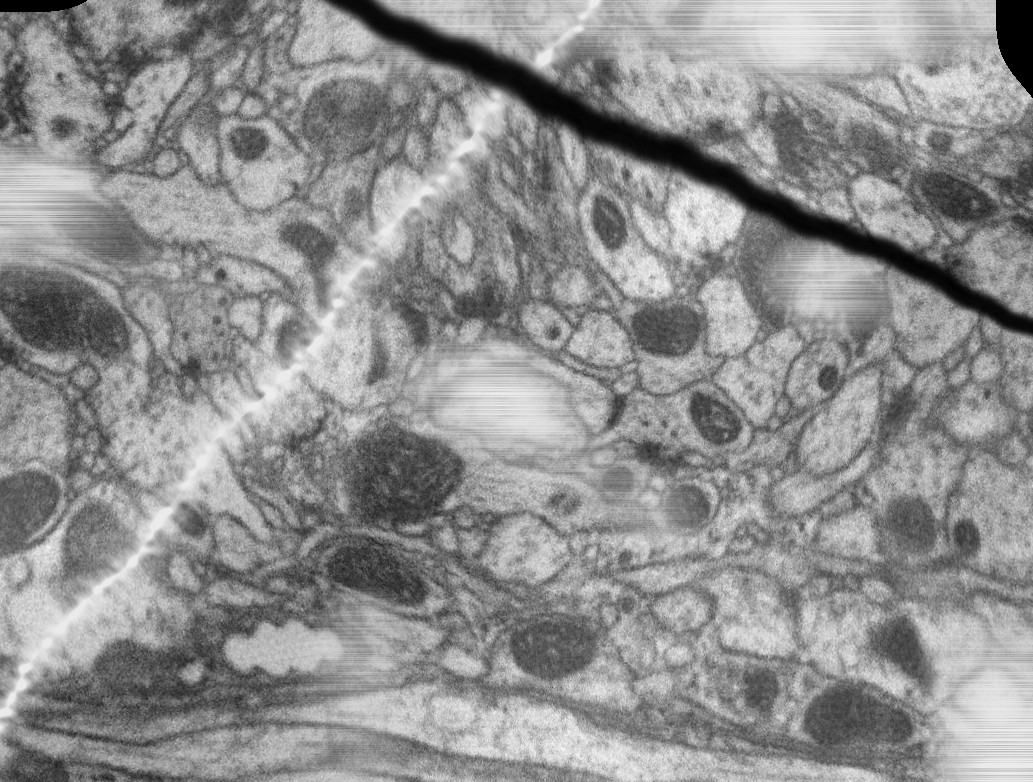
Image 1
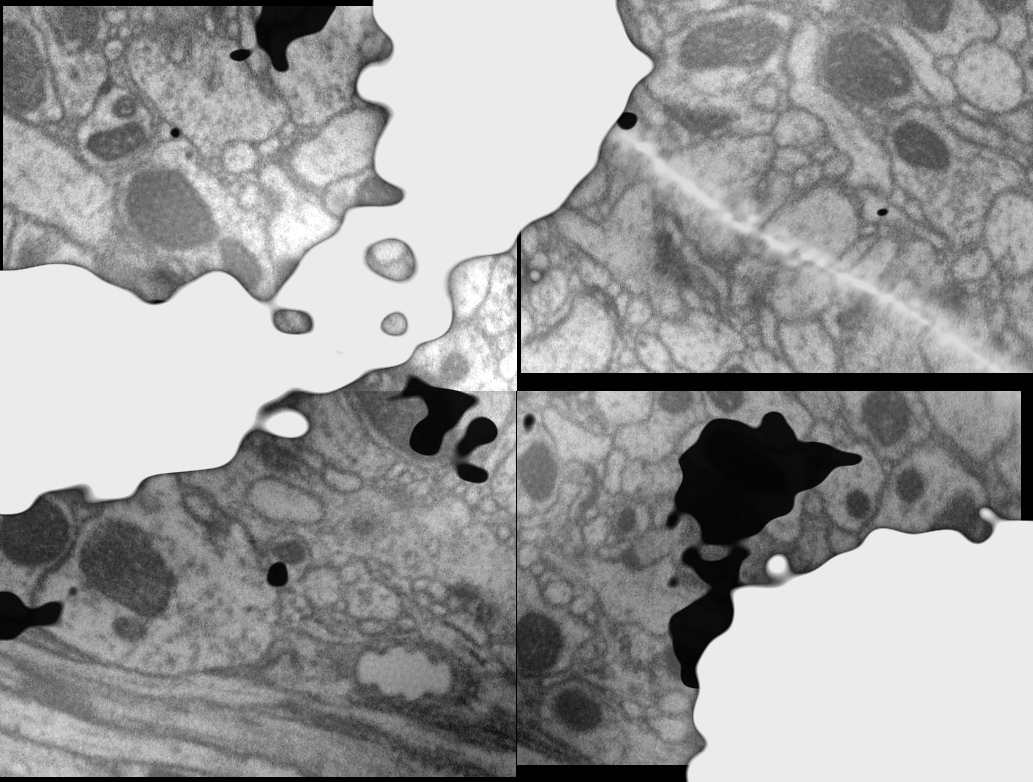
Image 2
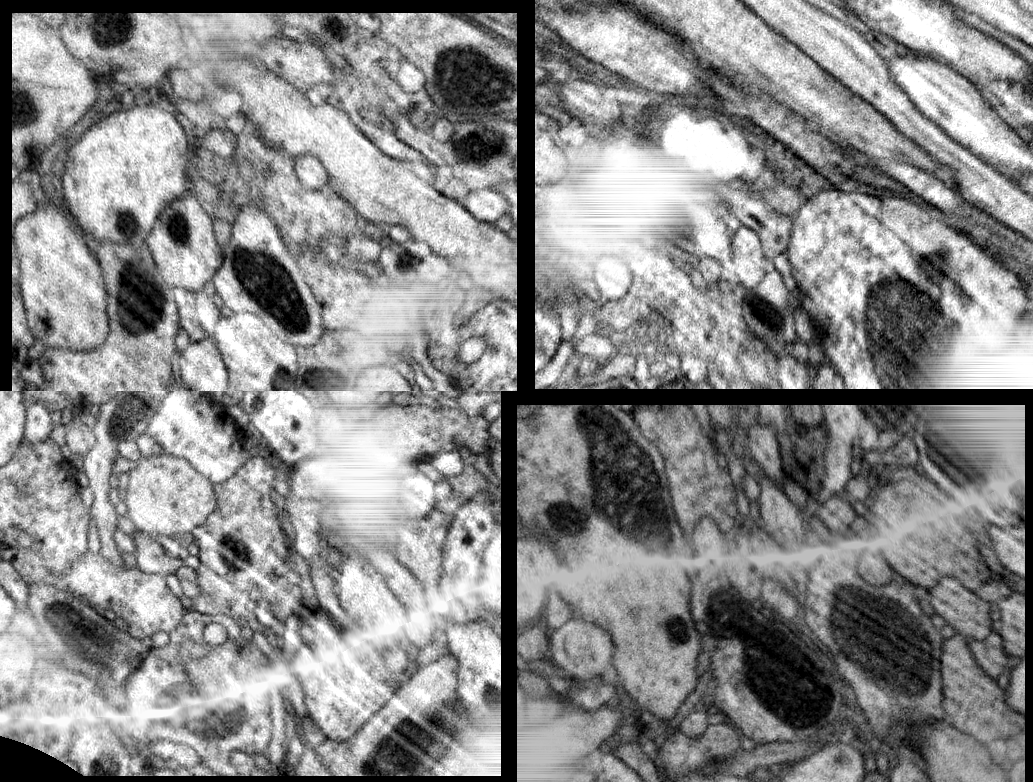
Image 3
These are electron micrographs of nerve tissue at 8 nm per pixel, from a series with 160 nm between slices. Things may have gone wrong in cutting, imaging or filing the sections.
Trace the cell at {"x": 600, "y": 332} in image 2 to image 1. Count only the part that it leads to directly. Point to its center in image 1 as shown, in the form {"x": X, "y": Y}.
{"x": 571, "y": 288}

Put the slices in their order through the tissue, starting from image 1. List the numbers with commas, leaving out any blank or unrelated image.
1, 3, 2

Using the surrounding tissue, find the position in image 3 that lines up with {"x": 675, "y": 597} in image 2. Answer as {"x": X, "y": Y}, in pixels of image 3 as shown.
{"x": 347, "y": 173}

